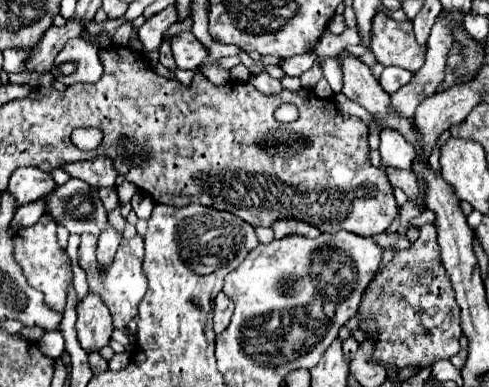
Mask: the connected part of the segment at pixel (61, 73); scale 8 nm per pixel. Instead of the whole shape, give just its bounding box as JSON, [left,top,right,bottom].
[52,38,102,86]

